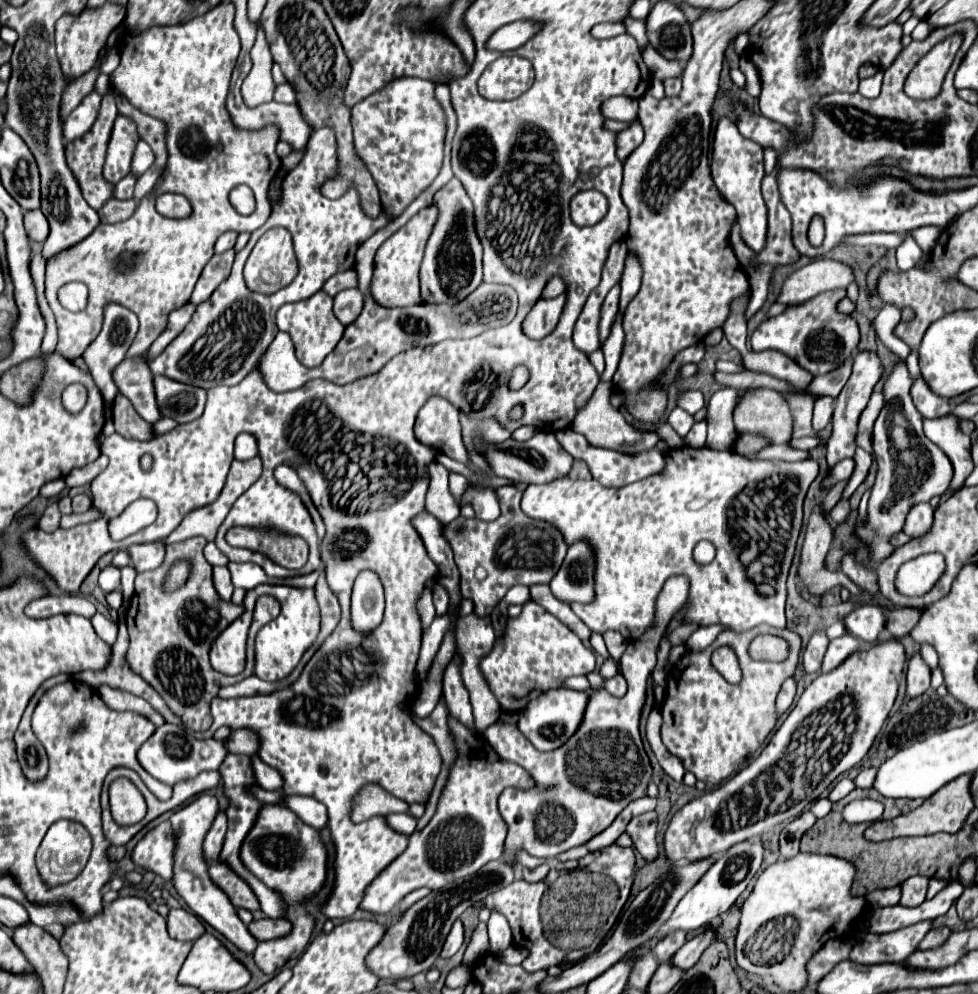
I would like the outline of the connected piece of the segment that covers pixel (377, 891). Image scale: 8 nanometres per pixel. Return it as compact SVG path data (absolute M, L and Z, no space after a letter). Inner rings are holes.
M452 718L450 724L460 756L450 768L436 816L432 816L424 830L414 832L410 836L408 848L370 882L370 886L364 890L360 910L370 914L386 914L412 890L422 886L442 888L452 880L480 870L486 862L504 856L504 838L508 828L498 812L498 796L508 786L532 788L534 778L518 764L502 760L482 736L468 732Z

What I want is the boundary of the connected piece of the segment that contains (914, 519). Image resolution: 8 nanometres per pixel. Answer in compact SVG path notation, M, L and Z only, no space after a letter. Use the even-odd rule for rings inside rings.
M916 504L916 508L912 508L912 512L908 512L902 532L906 536L910 536L912 540L916 540L916 538L926 536L932 530L932 522L934 522L932 506L930 504Z

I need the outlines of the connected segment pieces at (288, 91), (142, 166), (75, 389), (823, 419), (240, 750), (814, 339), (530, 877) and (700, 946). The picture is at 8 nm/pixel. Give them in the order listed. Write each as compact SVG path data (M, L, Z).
M290 84L276 86L274 100L276 100L276 102L286 102L286 104L298 104L298 98L296 98L296 94L294 94L294 88L290 88Z
M142 140L138 142L136 146L136 152L134 152L134 162L132 162L132 172L136 172L136 176L142 176L154 162L154 154L152 150L148 148L148 144L144 144Z
M70 384L62 394L62 402L64 402L64 408L68 408L68 412L80 412L86 398L88 398L86 388L80 384Z
M822 396L820 398L820 402L816 402L814 404L814 418L812 418L812 428L814 428L814 432L820 432L828 422L830 422L830 418L832 418L832 398L828 398L828 396Z
M244 728L234 730L228 738L228 752L256 756L256 752L258 752L256 742L260 742L258 736L256 736L256 732L252 732L248 728L246 730Z
M846 290L824 292L804 304L788 306L780 316L764 320L752 334L752 350L780 350L786 356L792 356L804 370L812 372L814 376L836 370L840 364L852 358L860 338L856 320L852 316L836 312L836 302L844 296Z
M542 864L542 866L534 868L534 870L522 868L522 878L524 878L526 882L540 882L540 880L544 880L544 876L548 874L548 870L550 870L548 864Z
M706 930L694 938L690 938L682 948L680 952L676 952L676 956L670 960L670 964L678 966L678 968L692 968L698 958L702 956L702 952L716 940L716 932L714 930Z

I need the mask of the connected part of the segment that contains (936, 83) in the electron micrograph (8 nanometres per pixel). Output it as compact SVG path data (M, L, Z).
M952 34L946 40L938 42L936 48L932 48L928 54L924 54L924 60L912 68L904 82L904 92L910 98L916 100L930 100L936 98L936 94L942 90L942 74L948 70L948 66L954 60L954 54L962 46L960 34Z

